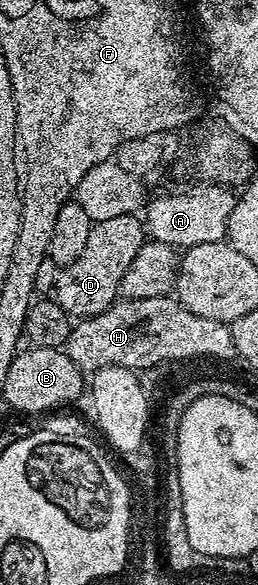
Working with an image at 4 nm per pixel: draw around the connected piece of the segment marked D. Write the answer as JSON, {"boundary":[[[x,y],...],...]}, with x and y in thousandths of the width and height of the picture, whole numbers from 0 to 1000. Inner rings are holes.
{"boundary":[[[473,368],[364,383],[345,412],[329,412],[329,426],[314,426],[314,439],[225,465],[205,511],[275,542],[337,545],[422,528],[450,516],[469,474],[484,474],[484,460],[500,460],[562,414],[558,383],[531,376],[523,368]]]}

